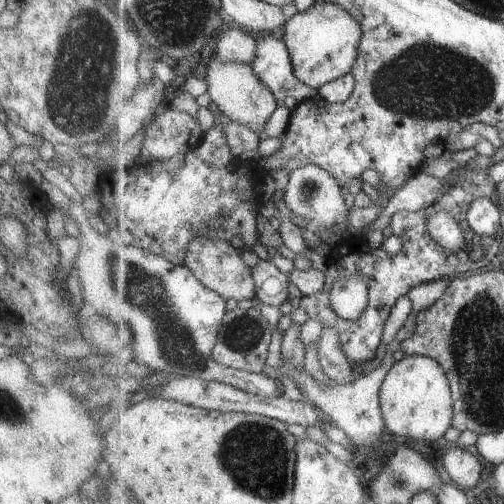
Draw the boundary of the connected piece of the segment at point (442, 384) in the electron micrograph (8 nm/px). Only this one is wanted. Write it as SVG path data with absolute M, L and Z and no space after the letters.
M416 355L395 362L380 391L384 420L391 436L409 442L434 443L454 426L454 399L447 373L439 361Z

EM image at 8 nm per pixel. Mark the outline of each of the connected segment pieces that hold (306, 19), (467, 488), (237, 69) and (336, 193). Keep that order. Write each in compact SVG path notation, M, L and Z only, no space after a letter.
M317 1L311 8L289 18L280 36L291 54L294 74L311 89L319 91L325 84L353 71L364 38L364 29L360 21L339 4Z
M461 446L453 448L443 454L443 465L447 471L447 479L461 491L471 494L481 485L481 460Z
M213 54L208 59L206 82L209 97L218 110L231 118L231 121L251 126L257 133L263 130L265 122L279 107L274 93L262 83L251 63L223 63Z
M308 165L291 172L284 198L292 212L307 221L307 228L316 232L320 227L325 227L326 229L333 227L338 232L338 235L341 235L346 241L349 238L347 229L351 227L351 224L348 222L350 209L347 208L345 198L343 198L345 193L331 174L328 174L319 166Z

